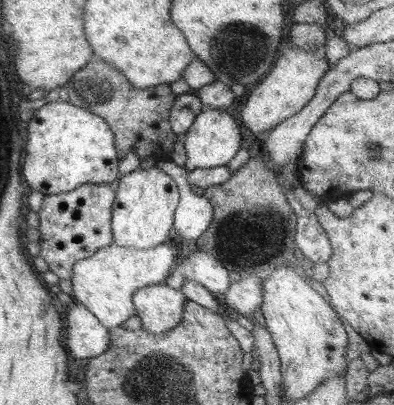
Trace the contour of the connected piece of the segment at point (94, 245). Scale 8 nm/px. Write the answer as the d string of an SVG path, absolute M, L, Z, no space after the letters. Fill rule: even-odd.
M115 184L80 185L70 193L45 195L39 215L40 253L59 280L70 280L74 263L92 257L98 249L114 244L110 219L115 202Z

